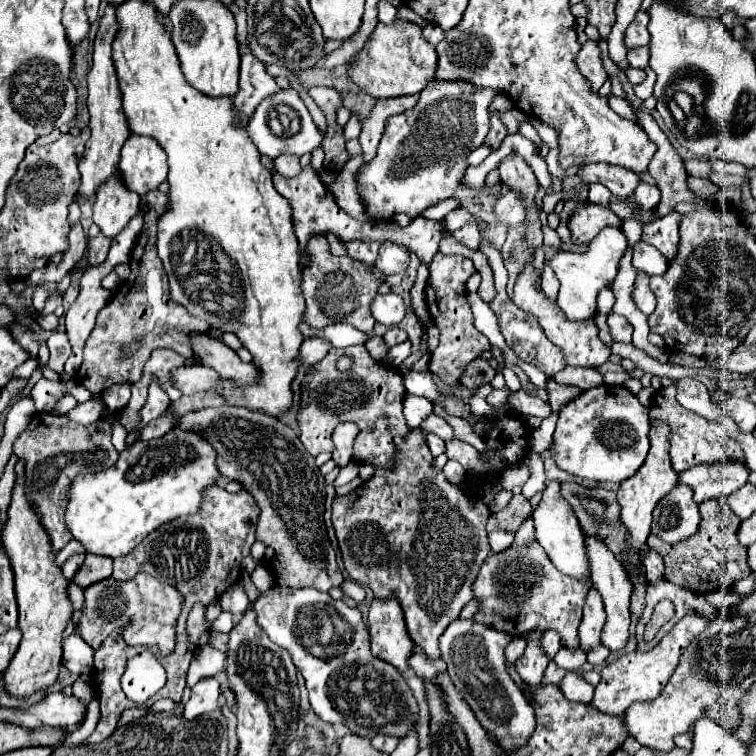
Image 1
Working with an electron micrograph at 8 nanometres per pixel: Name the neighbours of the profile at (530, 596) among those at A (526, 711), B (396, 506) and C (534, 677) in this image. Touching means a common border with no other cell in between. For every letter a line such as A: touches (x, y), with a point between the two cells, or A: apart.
A: touches (492, 626)
B: touches (476, 575)
C: touches (532, 631)

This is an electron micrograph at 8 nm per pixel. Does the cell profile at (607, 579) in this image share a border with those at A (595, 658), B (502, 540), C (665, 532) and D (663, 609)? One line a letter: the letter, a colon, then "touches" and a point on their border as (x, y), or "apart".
A: touches (606, 647)
B: apart
C: apart
D: apart

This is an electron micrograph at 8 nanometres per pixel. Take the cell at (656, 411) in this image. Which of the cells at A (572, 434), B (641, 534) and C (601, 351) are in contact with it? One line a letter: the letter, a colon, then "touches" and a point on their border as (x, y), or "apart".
A: touches (648, 415)
B: touches (668, 444)
C: apart

